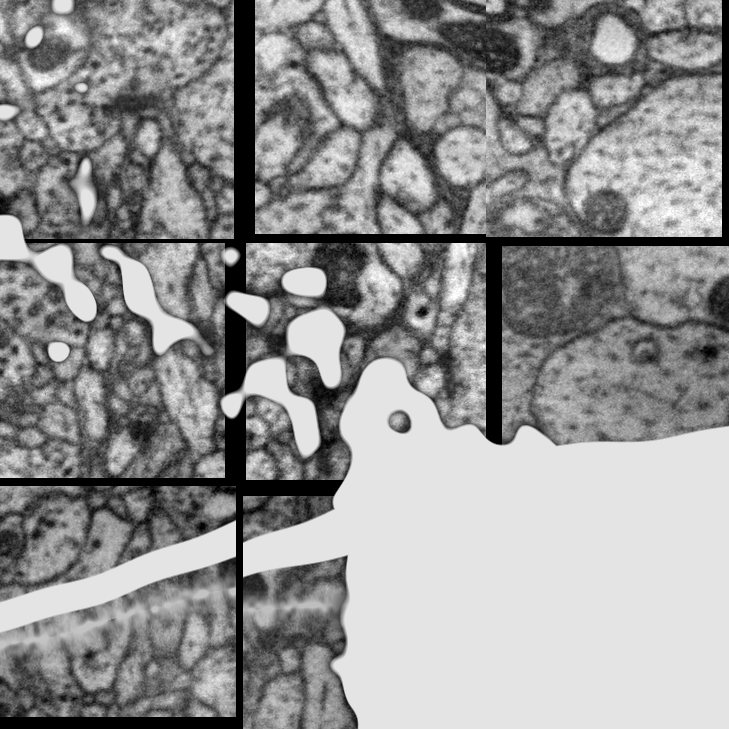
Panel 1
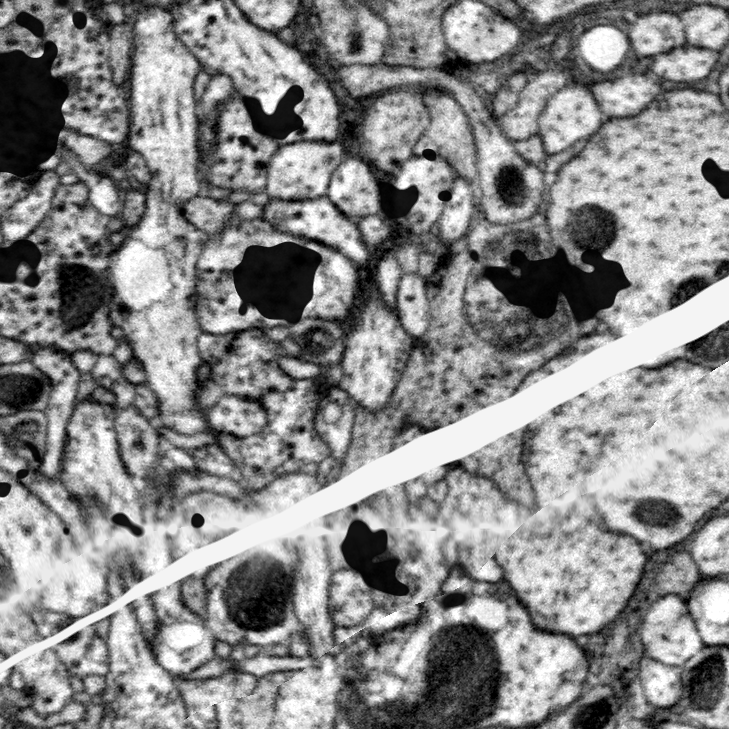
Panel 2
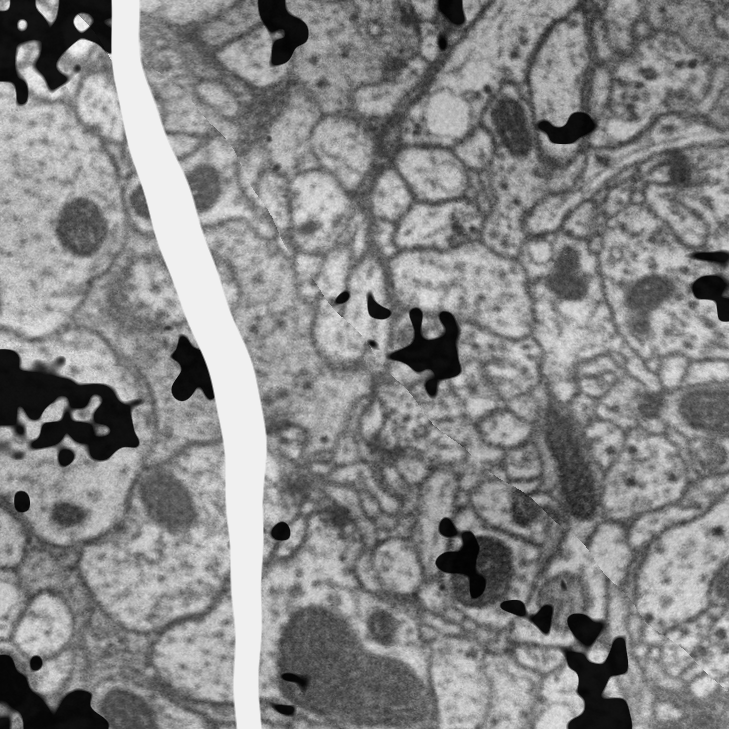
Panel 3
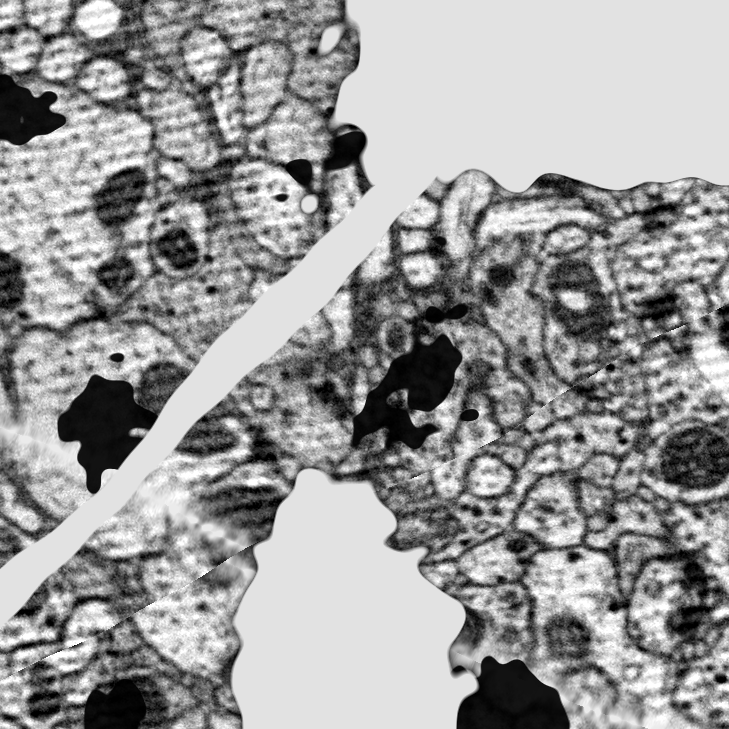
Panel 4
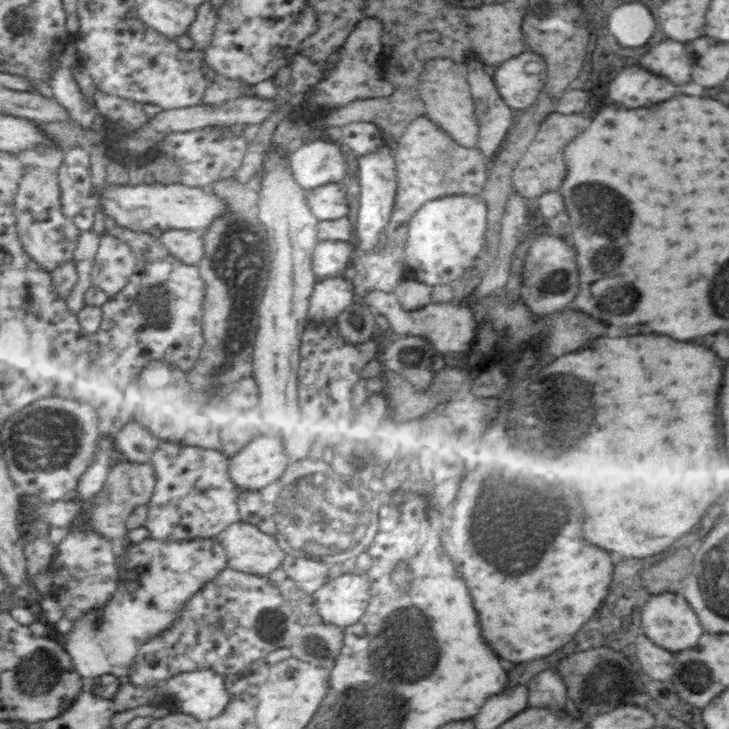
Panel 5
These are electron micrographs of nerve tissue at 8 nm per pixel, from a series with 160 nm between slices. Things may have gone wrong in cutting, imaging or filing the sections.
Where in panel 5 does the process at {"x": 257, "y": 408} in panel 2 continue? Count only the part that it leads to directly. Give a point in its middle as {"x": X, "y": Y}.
{"x": 264, "y": 460}

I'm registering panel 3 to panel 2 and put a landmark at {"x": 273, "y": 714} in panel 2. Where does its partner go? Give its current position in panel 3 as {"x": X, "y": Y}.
{"x": 489, "y": 700}

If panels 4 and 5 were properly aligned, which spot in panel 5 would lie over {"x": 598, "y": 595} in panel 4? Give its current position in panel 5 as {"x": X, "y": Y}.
{"x": 144, "y": 577}

